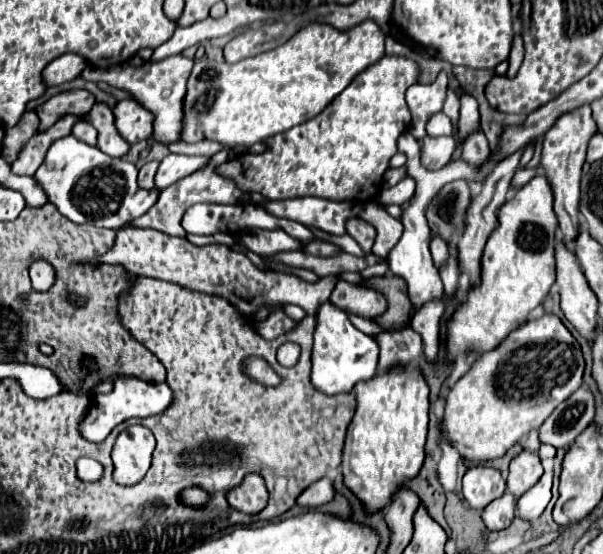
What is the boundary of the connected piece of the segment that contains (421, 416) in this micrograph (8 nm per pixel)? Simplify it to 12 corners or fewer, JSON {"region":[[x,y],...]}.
{"region":[[393,368],[355,386],[343,484],[367,514],[423,466],[429,388]]}

